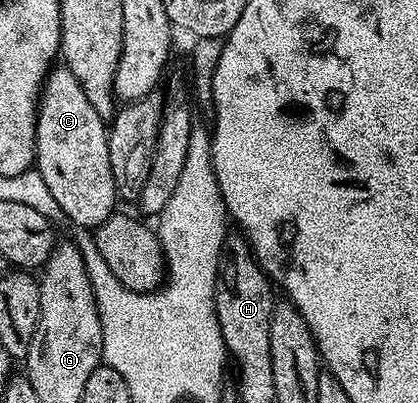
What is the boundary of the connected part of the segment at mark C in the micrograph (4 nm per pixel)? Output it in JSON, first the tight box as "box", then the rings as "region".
{"box":[34,64,120,228],"region":[[[64,64],[55,65],[42,84],[35,134],[34,166],[42,177],[43,188],[62,209],[63,216],[71,218],[78,226],[97,228],[104,224],[104,220],[116,213],[117,206],[114,205],[120,202],[118,189],[112,180],[112,164],[108,164],[108,122],[96,112],[96,108],[92,108],[88,96],[84,96],[84,88],[80,88],[80,80],[76,80]]]}

